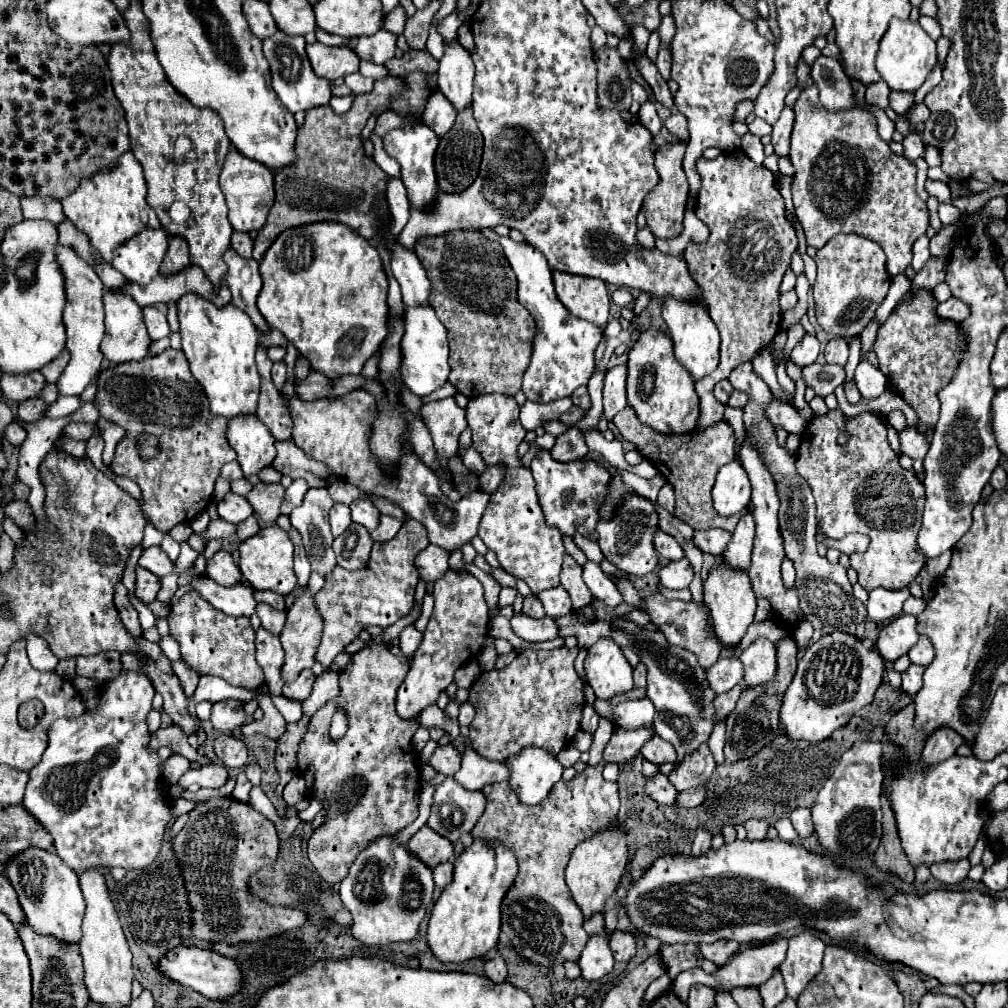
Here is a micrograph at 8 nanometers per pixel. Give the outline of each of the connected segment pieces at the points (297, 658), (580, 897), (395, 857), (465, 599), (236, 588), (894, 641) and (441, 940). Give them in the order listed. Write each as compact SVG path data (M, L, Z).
M306 591L288 609L288 619L280 633L280 641L286 651L282 667L282 679L286 683L294 681L302 669L310 669L314 665L320 637L322 617L316 611L312 595Z
M622 827L602 831L576 847L566 867L566 883L586 919L590 919L594 913L602 913L608 897L612 897L620 885L620 879L626 871L626 863L628 863L628 847L626 847L626 833L622 831Z
M380 835L380 839L374 839L356 857L350 873L340 883L342 903L354 917L352 935L366 945L388 945L414 939L432 903L432 893L432 869L420 863L420 859L416 859L404 843L398 843L394 835Z
M448 569L436 581L432 595L434 611L430 623L424 631L424 639L418 651L414 653L410 671L398 689L396 711L404 719L410 719L418 715L424 707L436 703L440 691L444 691L452 683L456 669L474 659L482 651L484 639L488 637L488 605L484 601L482 583L472 573Z
M196 575L190 581L192 589L200 593L202 599L206 599L212 607L216 607L218 611L226 613L226 615L246 615L250 617L254 613L256 607L256 599L254 599L254 589L246 587L242 583L232 585L232 587L224 587L218 585L216 581L208 579L206 575Z
M902 613L894 621L890 621L878 637L876 649L886 661L896 661L898 657L906 655L908 649L918 641L918 631L916 631L918 619L914 615Z
M476 839L454 861L454 879L434 903L426 941L432 955L442 963L464 963L486 955L500 935L500 903L516 877L516 857L502 843Z

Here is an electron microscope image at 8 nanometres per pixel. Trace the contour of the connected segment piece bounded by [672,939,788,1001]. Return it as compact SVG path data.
M782 939L782 941L772 941L768 945L758 945L758 947L752 947L752 949L744 949L744 951L738 951L730 961L728 965L720 967L714 975L708 975L704 973L700 967L696 969L688 969L688 971L682 971L676 981L672 983L672 987L676 987L676 995L680 995L680 1001L686 1001L688 999L688 989L692 983L702 983L702 985L708 985L708 987L724 987L726 991L730 991L732 987L738 987L738 985L762 985L764 981L770 979L770 975L778 969L778 965L786 959L786 949L788 949L788 939Z

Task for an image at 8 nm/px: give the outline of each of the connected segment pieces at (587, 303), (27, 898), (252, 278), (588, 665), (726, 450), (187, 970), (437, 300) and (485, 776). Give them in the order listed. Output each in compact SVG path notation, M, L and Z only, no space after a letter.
M554 271L554 287L558 299L572 315L586 319L600 329L606 327L610 299L606 293L606 283L602 279L588 279Z
M30 847L4 863L6 877L18 893L18 901L26 913L26 921L42 935L52 935L64 943L80 941L80 923L84 917L84 897L78 875L56 853Z
M232 247L224 253L224 261L228 265L226 283L232 293L232 305L240 307L260 331L268 331L268 323L256 307L256 297L262 289L262 279L260 279L256 261L248 261L248 259L236 255L236 251L232 251Z
M608 637L588 649L584 669L588 685L594 689L598 699L610 699L634 687L632 665L624 657L622 649Z
M632 407L622 409L614 419L616 429L622 433L624 439L634 443L638 451L648 457L654 467L666 477L666 481L676 491L676 517L686 521L694 531L706 531L706 529L726 529L734 531L736 521L740 515L734 517L720 517L712 507L710 491L714 487L714 477L718 469L730 461L734 461L734 429L728 421L720 421L714 427L708 427L704 431L692 431L688 435L660 435L648 425L642 425L632 411Z
M178 947L174 951L170 951L160 963L158 969L170 977L172 981L190 987L198 993L202 993L204 997L212 999L212 1001L220 1001L220 999L228 999L236 993L242 991L244 987L244 973L240 971L238 963L230 957L224 957L216 951L210 949L198 949L198 947Z
M452 231L448 235L420 239L416 243L416 255L432 283L430 305L436 309L438 319L448 329L452 367L448 383L452 383L468 399L482 393L516 395L520 391L520 379L528 369L528 359L532 357L532 339L536 335L536 323L532 315L518 303L518 281L500 245L474 231Z
M459 735L454 743L466 747L464 757L462 757L462 767L454 775L456 783L460 783L464 789L468 789L468 791L482 789L484 785L492 785L496 781L506 781L510 777L510 771L504 763L488 761L488 759L476 755L476 751L467 737L463 738Z

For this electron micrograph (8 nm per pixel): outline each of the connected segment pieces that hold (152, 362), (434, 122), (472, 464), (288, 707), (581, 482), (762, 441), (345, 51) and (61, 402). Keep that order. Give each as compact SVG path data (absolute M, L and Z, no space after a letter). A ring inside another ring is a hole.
M168 347L164 353L154 355L154 357L148 355L142 361L110 365L106 371L102 371L102 375L98 379L98 393L96 393L94 401L96 401L102 417L106 417L126 429L126 439L122 439L118 443L110 469L116 475L128 477L140 485L142 495L144 495L142 511L144 511L146 519L158 531L170 531L178 523L184 523L184 521L188 523L200 511L204 511L208 507L212 491L214 491L214 481L220 475L222 465L234 461L236 453L232 451L232 447L228 447L228 439L226 439L228 421L210 411L208 399L206 399L200 383L196 383L196 379L192 377L182 349L176 351L176 349ZM144 435L152 435L158 439L158 455L152 459L140 457L138 439Z
M440 91L430 93L426 101L426 109L422 113L422 123L432 127L438 133L438 137L442 137L444 133L450 131L454 119L456 119L456 107L452 107L452 103L448 103L448 99L440 95Z
M466 449L466 451L460 451L458 453L460 455L460 459L464 461L464 465L470 469L470 471L474 471L474 473L484 473L486 471L486 463L484 463L484 459L480 459L480 455L478 455L478 451L476 449Z
M284 695L280 697L274 697L274 707L282 713L282 717L286 719L286 723L294 723L302 717L302 701L296 701L296 699L288 699Z
M536 449L536 457L532 459L532 475L536 481L536 491L540 497L542 511L546 515L546 523L560 529L562 535L574 535L580 531L584 537L596 541L596 521L598 521L598 505L606 495L606 485L610 481L610 473L596 461L556 461L552 459L548 449Z
M752 363L738 365L728 381L734 389L740 389L748 393L748 403L744 407L744 425L746 433L752 439L752 445L756 445L756 451L762 455L764 465L772 473L776 481L776 491L780 497L780 533L784 537L784 549L786 557L794 561L796 567L796 587L800 595L800 607L806 615L806 619L814 625L814 629L820 629L824 633L844 631L844 633L856 633L856 627L866 619L866 607L852 595L852 585L848 581L846 569L840 563L828 563L826 557L820 557L816 551L816 503L812 489L808 487L806 479L802 479L794 467L794 455L780 447L774 425L766 417L766 409L774 401L774 395L770 387L754 373Z
M316 41L312 45L306 45L306 53L312 63L314 73L328 81L336 81L338 77L356 73L360 65L358 55L346 45L330 47L330 45L322 45Z
M60 397L56 403L48 405L48 409L44 411L44 417L48 419L60 419L60 417L68 417L74 411L78 411L84 403L80 401L80 397Z

